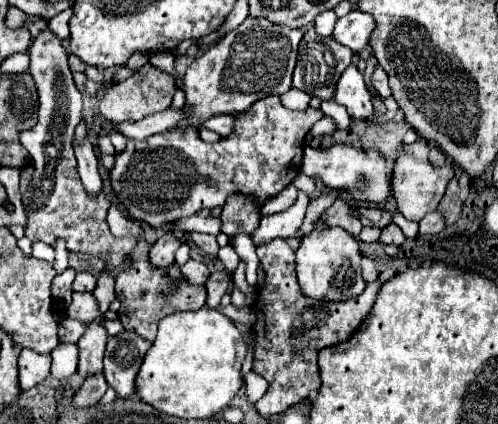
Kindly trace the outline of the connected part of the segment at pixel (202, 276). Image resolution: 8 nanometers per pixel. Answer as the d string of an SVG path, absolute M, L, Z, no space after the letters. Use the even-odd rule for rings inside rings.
M189 259L185 265L179 267L181 269L181 277L185 281L189 281L191 285L203 285L209 277L209 271L207 271L207 265L201 263L201 261L193 261Z

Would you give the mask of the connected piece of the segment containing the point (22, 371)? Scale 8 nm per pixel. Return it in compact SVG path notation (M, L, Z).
M23 349L19 355L19 387L31 389L49 375L51 355L33 353L33 349Z

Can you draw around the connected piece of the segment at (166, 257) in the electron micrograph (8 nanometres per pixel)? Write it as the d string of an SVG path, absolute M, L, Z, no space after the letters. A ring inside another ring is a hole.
M173 233L159 237L151 245L151 249L149 249L149 261L151 261L151 265L155 269L167 269L167 267L171 267L175 263L173 255L175 255L177 249L179 249L179 239L173 237Z

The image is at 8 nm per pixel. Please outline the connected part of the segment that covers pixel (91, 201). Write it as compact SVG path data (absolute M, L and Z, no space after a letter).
M49 29L43 31L29 47L31 67L29 73L35 79L39 93L39 121L33 129L21 131L19 141L29 151L31 165L35 169L29 189L23 193L23 205L27 211L25 235L31 241L43 241L55 245L57 239L63 239L67 251L87 253L105 261L111 269L117 269L127 261L131 251L137 245L137 237L115 237L109 231L105 221L109 199L101 191L97 197L85 193L85 187L77 173L77 161L73 155L71 139L77 123L81 121L81 93L77 91L71 69L67 63L67 51L61 45L61 39L55 37Z

